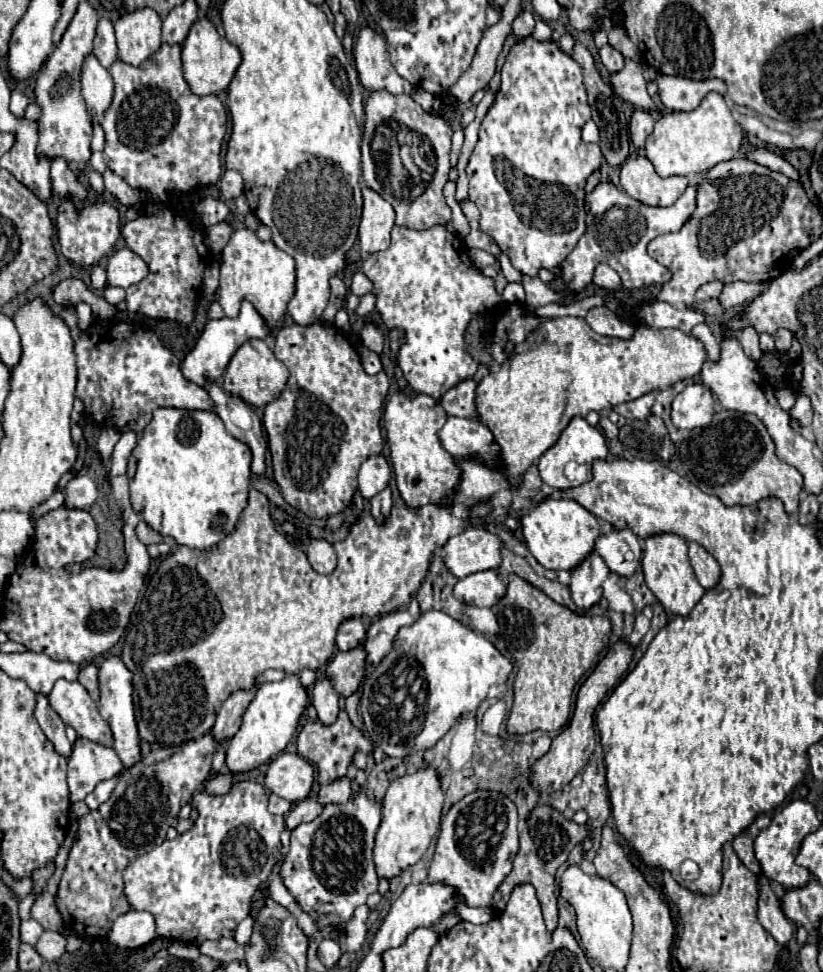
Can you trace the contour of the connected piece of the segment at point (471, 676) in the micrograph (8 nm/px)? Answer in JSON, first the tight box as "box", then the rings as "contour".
{"box":[360,611,512,757],"contour":[[[426,611],[410,627],[402,627],[398,631],[390,653],[362,683],[360,713],[364,727],[372,743],[380,745],[390,757],[406,757],[416,751],[426,751],[448,733],[462,713],[474,711],[480,701],[486,699],[492,685],[506,683],[510,671],[512,661],[506,659],[484,635],[472,631],[444,611]]]}

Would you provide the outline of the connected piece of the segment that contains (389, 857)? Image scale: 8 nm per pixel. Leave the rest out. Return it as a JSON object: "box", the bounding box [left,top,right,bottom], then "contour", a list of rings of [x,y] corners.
{"box":[374,767,446,879],"contour":[[[434,767],[418,769],[414,775],[404,775],[390,783],[384,795],[382,823],[376,833],[374,845],[374,863],[380,877],[392,879],[400,871],[422,859],[440,827],[444,799],[446,795],[440,783],[440,773]]]}

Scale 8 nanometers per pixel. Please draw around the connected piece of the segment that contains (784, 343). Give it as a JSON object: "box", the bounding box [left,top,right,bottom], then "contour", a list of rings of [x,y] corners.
{"box":[774,329,792,351],"contour":[[[778,329],[774,335],[776,341],[776,349],[780,351],[788,351],[790,349],[790,341],[792,341],[792,333],[788,329]]]}

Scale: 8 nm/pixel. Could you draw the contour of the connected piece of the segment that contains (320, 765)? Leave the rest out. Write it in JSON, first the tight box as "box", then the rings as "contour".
{"box":[298,711,372,785],"contour":[[[340,711],[338,721],[334,725],[330,725],[330,727],[320,725],[320,721],[310,723],[310,719],[306,719],[306,725],[300,731],[300,735],[298,735],[298,753],[302,757],[306,757],[310,763],[316,765],[316,779],[318,779],[320,785],[328,785],[334,779],[344,777],[346,769],[348,769],[348,763],[352,761],[352,757],[354,757],[354,753],[358,749],[364,751],[364,753],[370,753],[372,751],[372,743],[370,743],[368,737],[364,737],[362,731],[358,731],[350,723],[346,711]]]}

